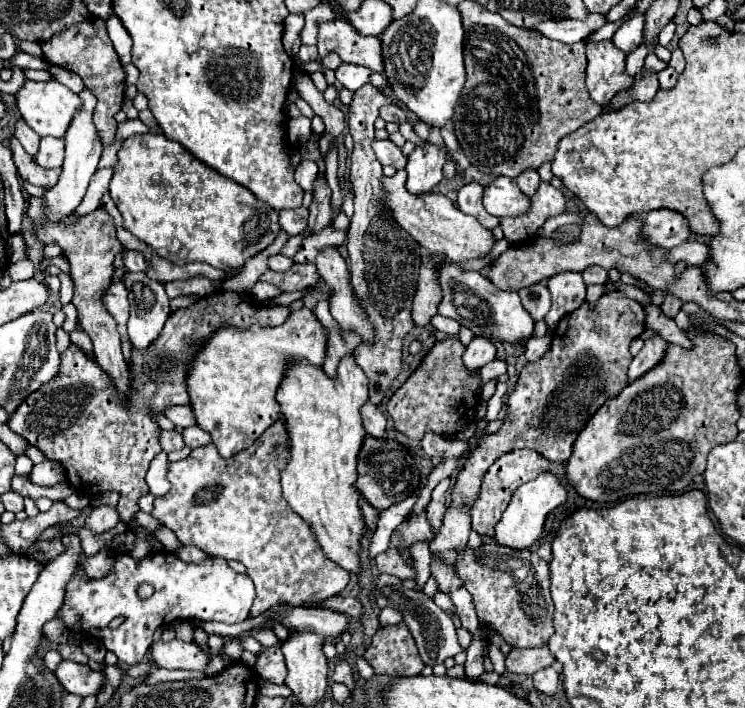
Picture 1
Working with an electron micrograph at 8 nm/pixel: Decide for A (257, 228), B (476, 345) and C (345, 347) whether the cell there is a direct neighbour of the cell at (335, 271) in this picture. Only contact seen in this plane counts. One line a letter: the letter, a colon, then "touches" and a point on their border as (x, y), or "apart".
A: apart
B: apart
C: touches (341, 325)

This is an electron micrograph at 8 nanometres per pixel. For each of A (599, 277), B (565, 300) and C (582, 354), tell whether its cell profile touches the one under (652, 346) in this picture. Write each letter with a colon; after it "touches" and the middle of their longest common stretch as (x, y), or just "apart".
A: apart
B: apart
C: touches (627, 368)

